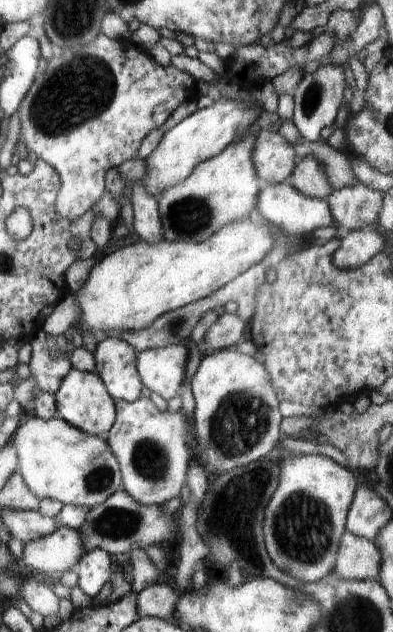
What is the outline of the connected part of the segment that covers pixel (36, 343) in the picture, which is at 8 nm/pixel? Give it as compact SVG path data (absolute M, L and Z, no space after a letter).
M42 328L30 341L33 355L29 368L31 368L31 377L40 392L48 392L56 396L63 379L72 371L72 366L69 355L61 354L55 357L50 352L47 337Z

